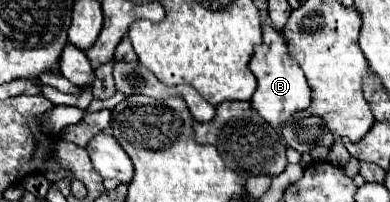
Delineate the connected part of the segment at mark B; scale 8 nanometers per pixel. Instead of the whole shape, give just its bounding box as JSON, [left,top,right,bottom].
[249,23,309,133]

